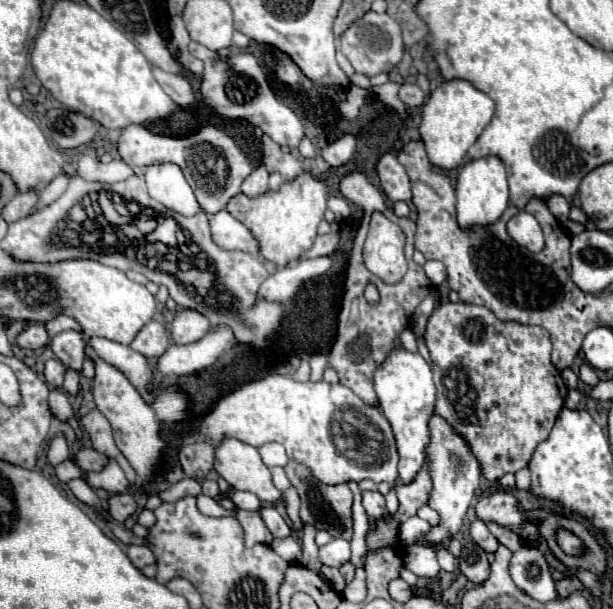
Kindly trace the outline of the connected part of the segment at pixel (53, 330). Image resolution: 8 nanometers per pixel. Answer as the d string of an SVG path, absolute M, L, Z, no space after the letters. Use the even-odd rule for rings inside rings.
M59 315L59 317L55 317L53 321L49 321L49 323L45 323L47 325L47 331L51 333L51 335L57 335L57 333L61 333L61 331L81 331L81 327L79 327L79 323L75 321L75 319L71 319L71 317L65 317L65 315Z

